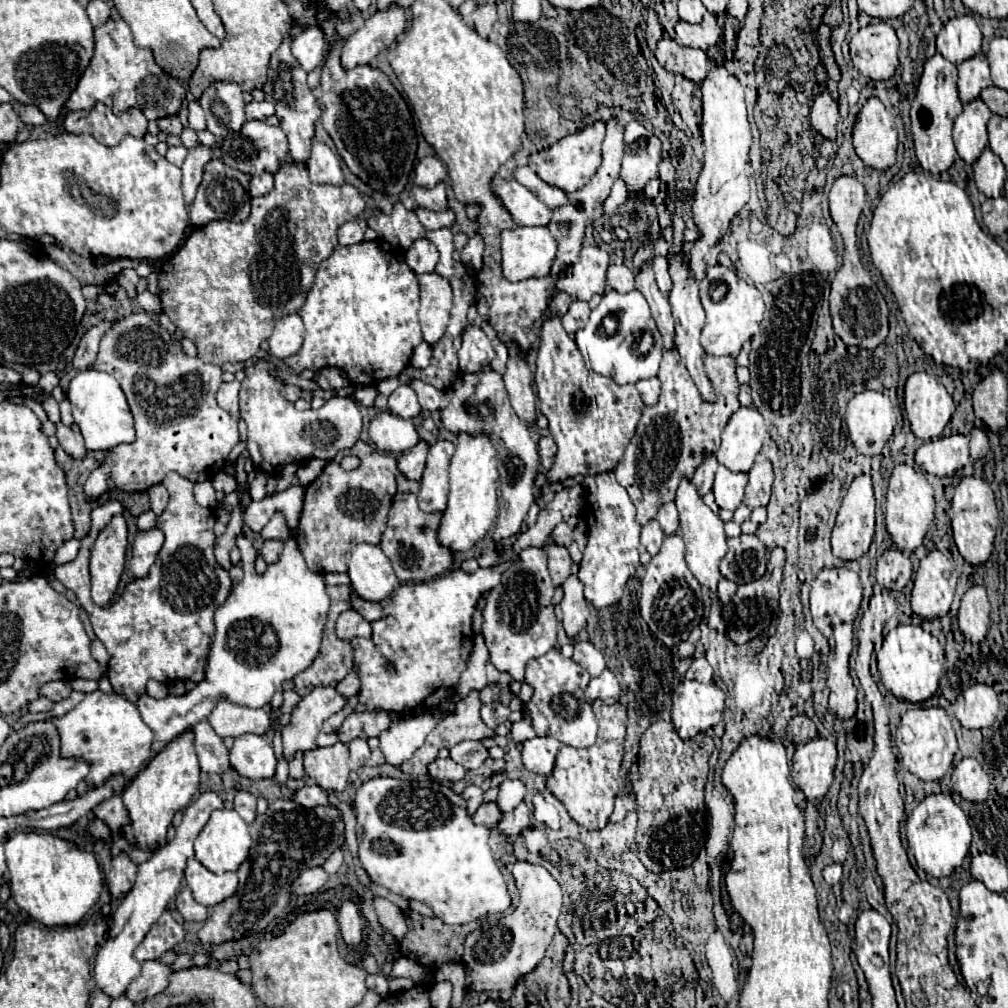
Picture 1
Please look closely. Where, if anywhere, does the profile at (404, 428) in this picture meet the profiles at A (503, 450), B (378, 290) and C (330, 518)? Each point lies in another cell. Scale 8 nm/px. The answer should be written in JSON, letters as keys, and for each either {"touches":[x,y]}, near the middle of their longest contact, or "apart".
{"A":"apart","B":"apart","C":{"touches":[386,452]}}

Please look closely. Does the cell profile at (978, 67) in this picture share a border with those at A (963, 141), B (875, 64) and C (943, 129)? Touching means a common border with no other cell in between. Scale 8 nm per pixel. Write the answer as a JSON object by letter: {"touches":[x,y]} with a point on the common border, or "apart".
{"A":{"touches":[972,100]},"B":"apart","C":{"touches":[957,86]}}

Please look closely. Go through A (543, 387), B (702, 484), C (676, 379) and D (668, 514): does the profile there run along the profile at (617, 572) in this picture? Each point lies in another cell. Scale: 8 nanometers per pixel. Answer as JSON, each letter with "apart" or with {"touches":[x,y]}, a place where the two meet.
{"A":{"touches":[599,473]},"B":"apart","C":{"touches":[628,497]},"D":"apart"}

